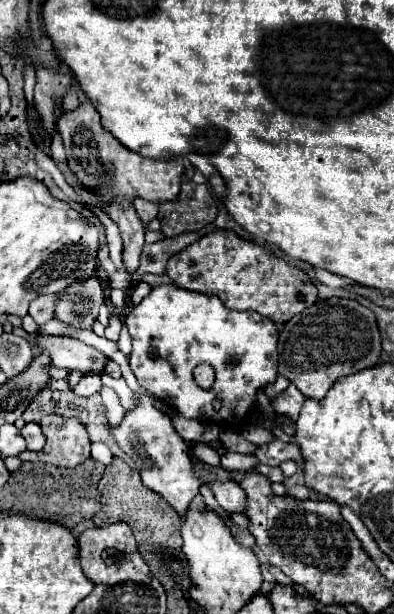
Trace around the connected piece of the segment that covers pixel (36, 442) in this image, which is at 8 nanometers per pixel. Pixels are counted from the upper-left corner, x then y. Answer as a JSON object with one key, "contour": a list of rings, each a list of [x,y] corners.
{"contour":[[[26,423],[20,433],[22,433],[22,437],[26,439],[30,451],[42,451],[42,449],[44,449],[46,437],[44,437],[44,433],[42,433],[42,429],[40,429],[38,423]]]}

